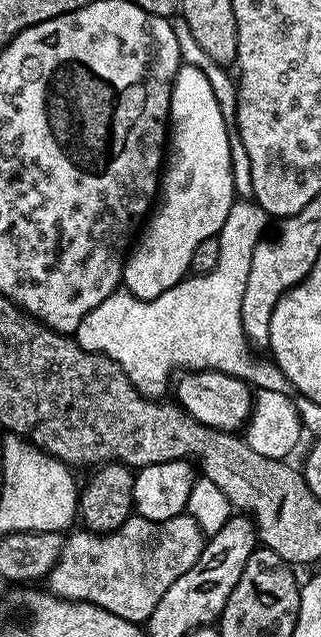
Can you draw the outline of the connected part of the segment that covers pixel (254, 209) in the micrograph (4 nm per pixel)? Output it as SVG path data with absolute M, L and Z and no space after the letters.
M237 198L232 201L230 214L226 214L226 222L222 226L218 237L218 266L214 270L203 274L192 274L180 280L170 290L158 294L153 300L143 300L133 296L127 290L117 290L110 294L82 322L77 326L74 338L82 350L100 352L108 356L122 371L126 378L144 396L153 398L163 397L164 391L169 391L168 375L175 368L179 370L191 370L193 372L221 372L236 376L244 380L253 389L278 390L282 394L292 396L294 389L292 384L282 374L282 370L271 359L255 360L248 353L250 341L244 334L242 326L242 294L246 294L246 278L250 278L250 258L254 258L254 250L258 242L265 235L269 227L270 217L267 212L258 206L256 201Z

